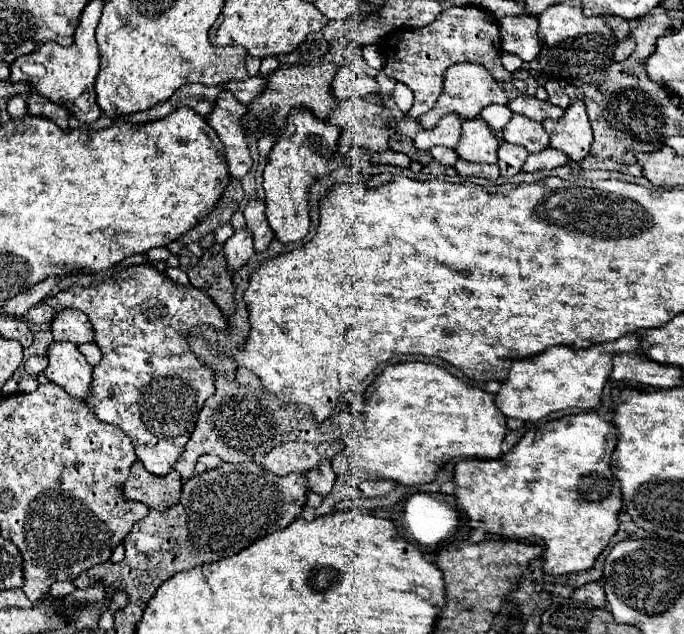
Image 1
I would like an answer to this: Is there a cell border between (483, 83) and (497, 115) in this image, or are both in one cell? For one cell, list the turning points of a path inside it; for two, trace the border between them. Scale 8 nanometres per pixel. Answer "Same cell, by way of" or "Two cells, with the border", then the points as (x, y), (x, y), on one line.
Two cells, with the border (479, 117), (480, 112), (484, 108), (486, 108), (486, 106), (491, 106), (492, 104), (508, 105)

